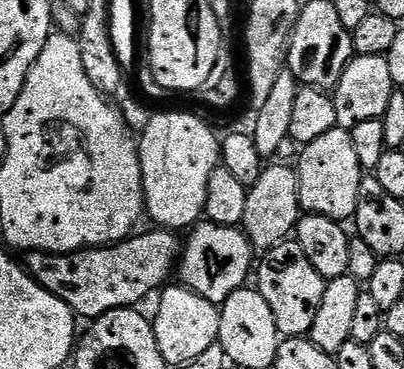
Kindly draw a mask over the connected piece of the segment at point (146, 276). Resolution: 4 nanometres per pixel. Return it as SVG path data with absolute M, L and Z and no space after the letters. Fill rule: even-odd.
M153 231L143 236L131 235L121 244L111 244L105 248L83 248L80 252L69 254L27 252L24 256L26 275L40 282L48 294L60 298L60 302L67 304L78 318L97 318L108 314L108 310L141 305L145 296L153 297L173 272L175 275L184 251L183 241L177 240L173 231Z

